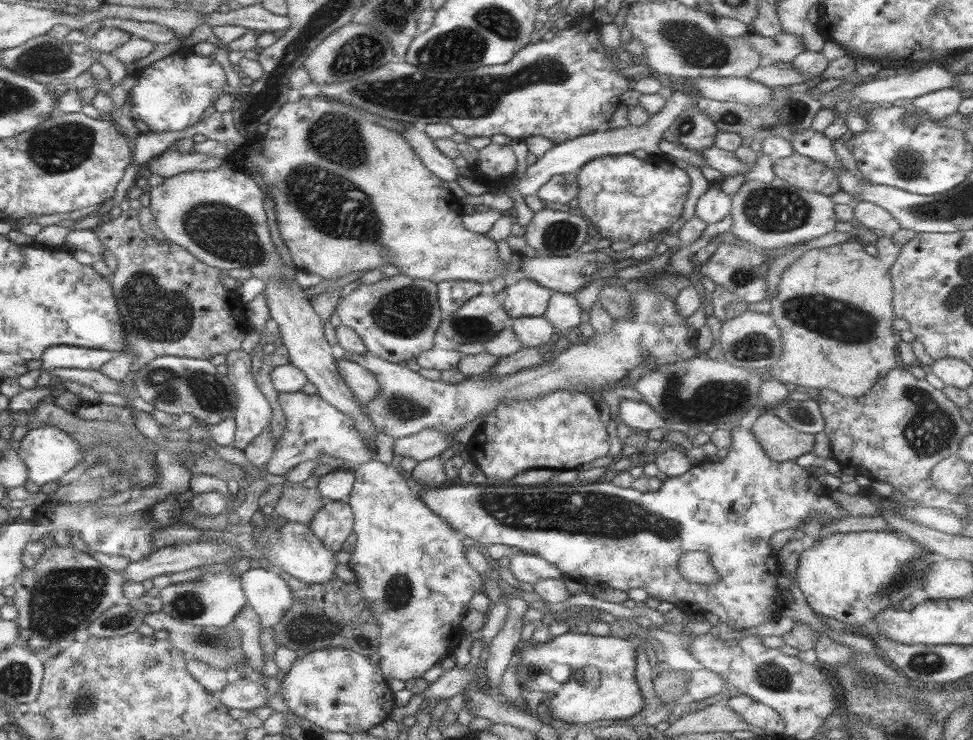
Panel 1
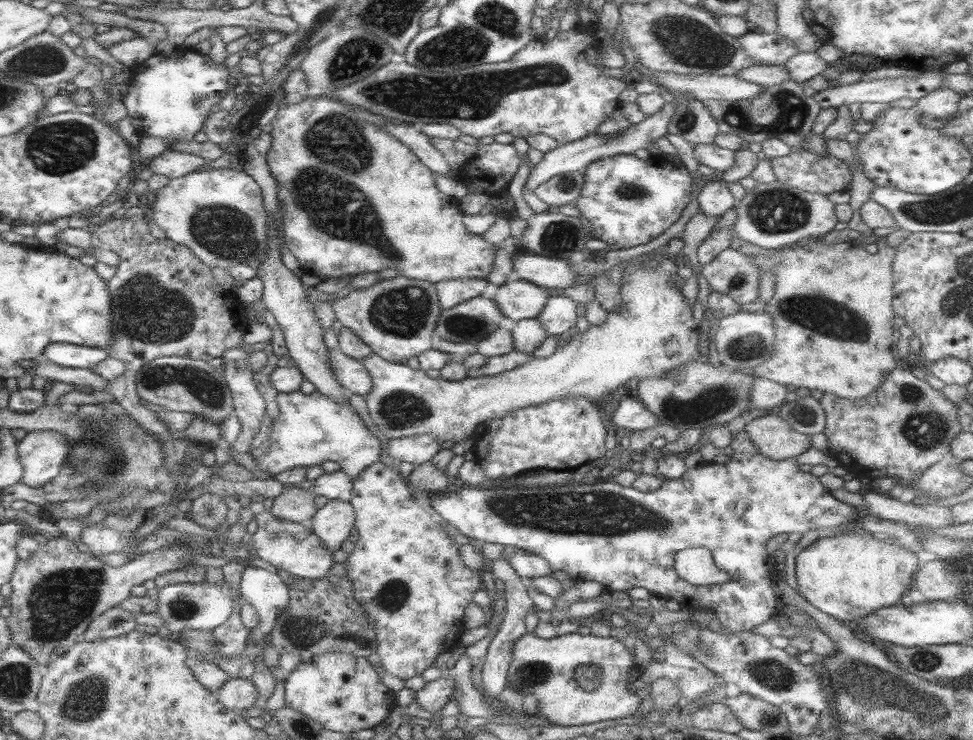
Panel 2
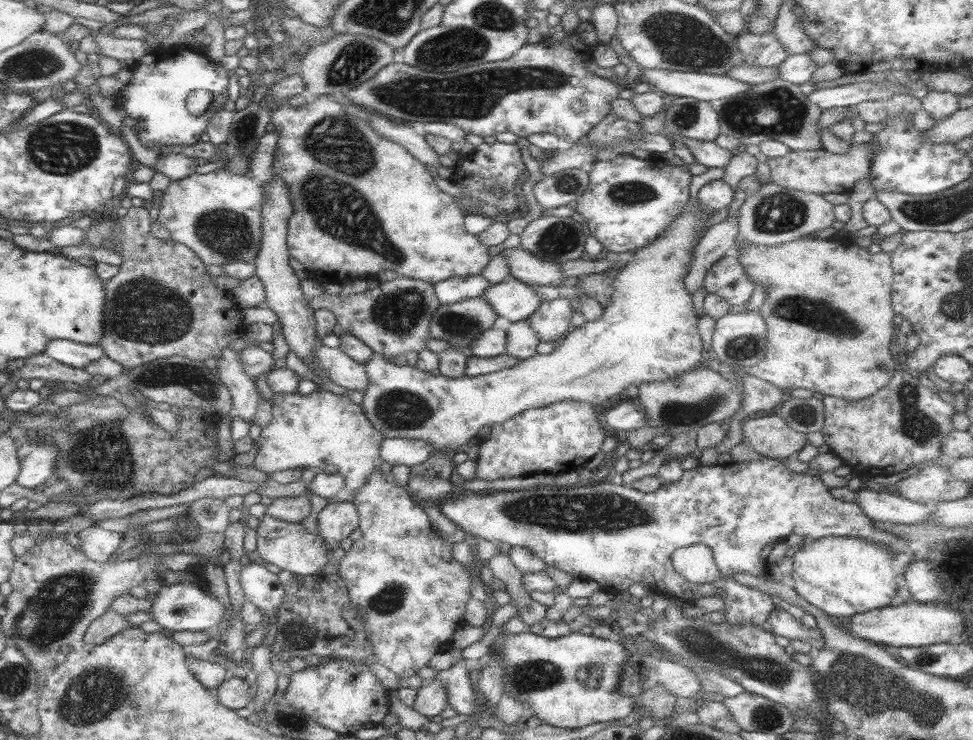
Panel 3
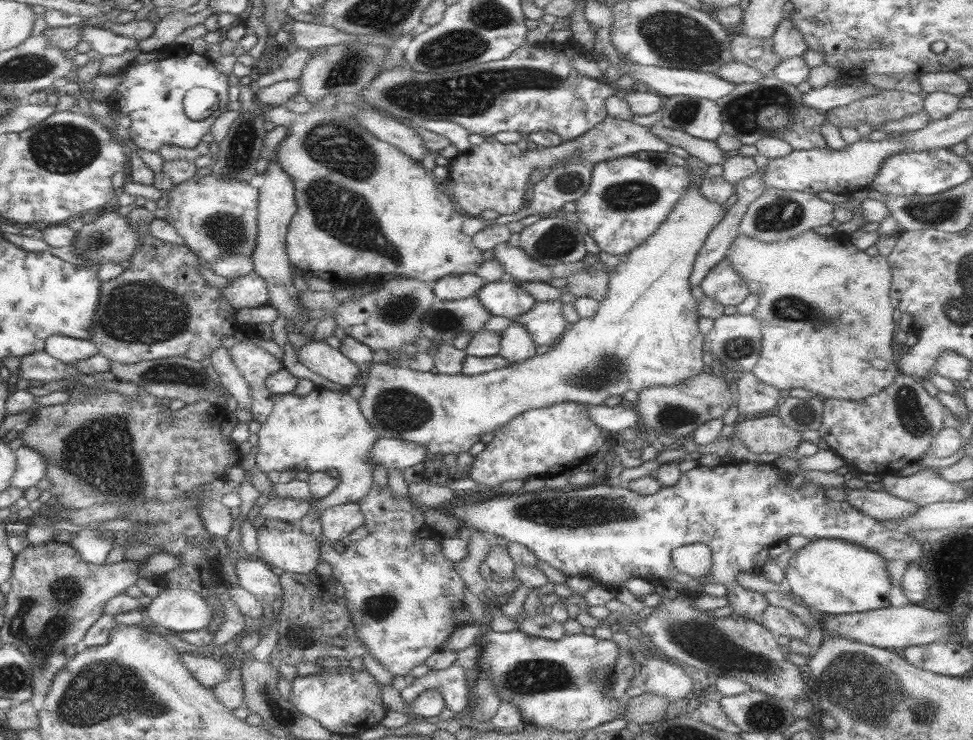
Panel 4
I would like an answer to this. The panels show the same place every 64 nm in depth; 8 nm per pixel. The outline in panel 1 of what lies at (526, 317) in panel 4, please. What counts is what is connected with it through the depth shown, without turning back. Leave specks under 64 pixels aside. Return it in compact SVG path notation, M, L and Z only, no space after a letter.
M551 292L551 298L547 302L543 318L551 324L553 334L567 330L567 328L579 328L579 314L581 306L577 304L573 294L563 292Z

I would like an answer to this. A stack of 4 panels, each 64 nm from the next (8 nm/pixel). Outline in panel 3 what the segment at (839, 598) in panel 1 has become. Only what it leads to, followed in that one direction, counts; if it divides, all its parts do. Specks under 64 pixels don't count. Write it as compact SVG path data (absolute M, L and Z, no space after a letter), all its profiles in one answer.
M821 538L815 542L807 542L799 552L793 554L791 564L791 578L789 584L793 586L795 594L809 606L817 608L819 612L823 612L827 618L833 620L847 620L849 616L855 614L863 614L863 612L871 612L871 610L879 610L891 604L891 598L897 592L897 584L895 584L895 572L893 572L893 560L895 556L875 544L869 544L865 540L855 540L855 538Z

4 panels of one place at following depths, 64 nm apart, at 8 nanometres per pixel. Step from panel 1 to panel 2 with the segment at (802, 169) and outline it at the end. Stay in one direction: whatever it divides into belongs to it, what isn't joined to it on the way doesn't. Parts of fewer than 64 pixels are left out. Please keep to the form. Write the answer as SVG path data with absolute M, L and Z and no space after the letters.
M791 150L787 156L771 158L769 162L773 166L775 182L787 184L787 186L803 190L803 192L821 194L821 196L827 196L831 192L845 192L851 184L851 178L853 178L853 170L847 162L843 162L835 156L817 156L807 150Z

